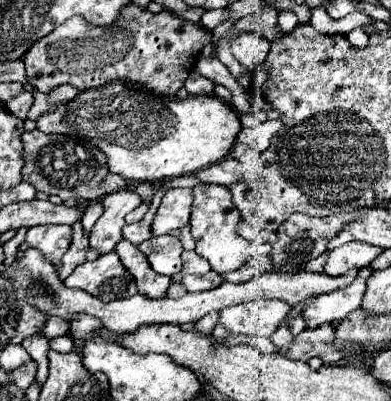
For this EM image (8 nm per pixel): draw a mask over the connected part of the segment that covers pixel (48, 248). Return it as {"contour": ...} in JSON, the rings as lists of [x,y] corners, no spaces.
{"contour":[[[61,224],[33,226],[29,228],[25,242],[31,248],[43,252],[43,256],[47,256],[47,260],[51,260],[51,264],[57,266],[71,244],[71,226],[61,226]]]}

